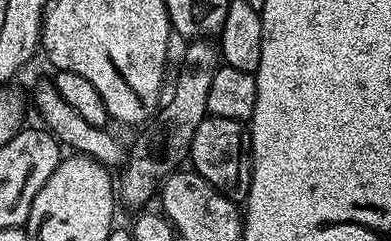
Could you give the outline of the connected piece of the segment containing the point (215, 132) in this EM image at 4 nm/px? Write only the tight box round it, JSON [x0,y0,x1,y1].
[189,117,251,203]

